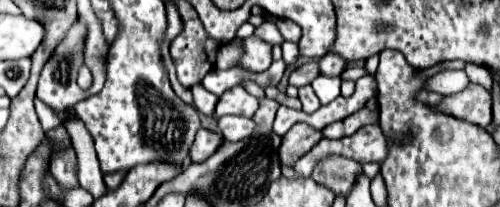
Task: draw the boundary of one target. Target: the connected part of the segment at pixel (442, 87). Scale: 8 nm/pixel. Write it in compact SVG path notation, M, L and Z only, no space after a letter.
M440 71L438 75L430 77L426 83L426 91L436 91L440 95L454 95L468 87L468 77L464 71Z

